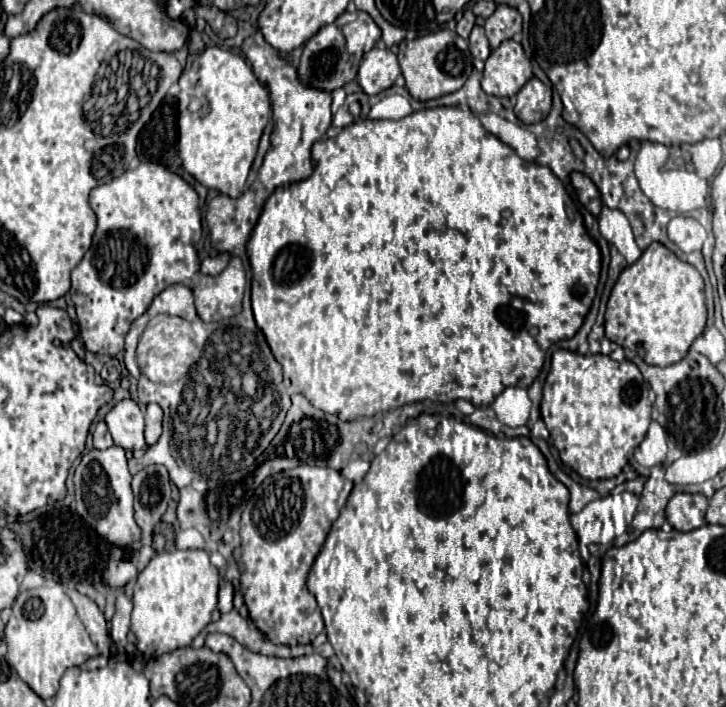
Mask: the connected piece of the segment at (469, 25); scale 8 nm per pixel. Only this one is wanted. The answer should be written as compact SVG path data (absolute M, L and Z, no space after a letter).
M466 8L464 14L462 14L462 18L460 18L460 22L458 22L458 26L456 26L456 32L458 32L458 36L468 38L468 34L472 32L472 28L474 28L474 14L472 14L470 8Z

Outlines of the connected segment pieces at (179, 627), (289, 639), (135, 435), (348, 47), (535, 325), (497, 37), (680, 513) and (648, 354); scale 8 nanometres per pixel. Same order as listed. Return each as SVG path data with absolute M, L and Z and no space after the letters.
M176 537L174 540L174 549L166 550L156 554L148 566L138 574L136 584L134 584L134 610L132 610L132 622L130 630L136 636L136 648L144 656L160 656L164 652L174 652L178 648L190 646L192 640L206 628L210 622L210 616L218 604L218 592L221 577L218 568L211 558L213 552L206 554L206 542L204 548L186 548L180 550L176 548Z
M298 466L268 476L248 500L240 526L240 590L252 622L272 644L312 644L324 630L320 608L306 588L306 578L350 490L352 482L334 468Z
M130 398L118 402L106 416L114 444L124 450L142 450L144 444L144 414Z
M362 10L358 12L342 12L332 24L320 28L304 46L300 64L298 64L298 80L304 86L332 92L336 88L342 88L346 82L352 82L358 74L358 66L362 60L362 54L376 46L380 40L380 28L376 22Z
M426 108L426 110L418 110L410 116L404 116L400 120L356 120L350 126L342 128L338 132L336 138L326 138L320 140L312 146L312 164L314 164L314 172L310 178L300 180L290 184L288 188L276 188L274 194L266 200L266 206L258 218L258 224L252 230L252 236L248 240L248 258L250 258L250 266L252 266L252 308L254 308L254 318L258 328L264 332L268 346L272 348L274 358L282 364L284 368L284 376L290 378L290 382L310 400L310 404L314 404L316 408L328 412L328 414L338 414L340 420L350 422L358 416L374 416L378 412L390 410L390 408L398 408L404 406L408 402L420 402L424 398L430 398L434 402L454 402L454 400L468 400L472 402L476 408L482 406L490 406L494 402L494 396L498 396L498 392L502 392L502 388L508 386L520 386L520 388L528 388L534 378L538 376L542 364L544 364L544 354L546 350L558 342L558 340L566 340L572 338L578 328L584 322L584 316L588 314L592 300L596 296L596 286L598 286L598 278L600 278L600 250L596 246L596 242L586 234L584 228L584 220L578 212L578 208L574 206L572 198L568 196L568 192L564 190L562 182L550 172L550 168L540 166L536 162L526 162L522 160L514 148L510 148L508 144L502 144L502 140L498 140L498 136L486 132L486 128L482 128L478 116L470 110L458 110L458 108Z
M498 6L492 16L486 18L486 36L490 40L492 48L498 48L500 42L512 38L522 30L522 16L516 8L510 6Z
M678 492L666 506L666 518L674 530L690 532L704 526L708 498L702 494Z
M652 242L642 256L626 266L618 276L610 300L606 306L606 336L622 348L634 350L644 362L654 366L668 366L678 362L690 348L690 344L704 332L706 326L706 304L704 304L704 280L700 272L680 260L664 244Z

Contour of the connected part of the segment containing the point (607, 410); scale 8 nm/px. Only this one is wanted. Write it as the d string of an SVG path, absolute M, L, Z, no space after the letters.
M556 350L543 386L540 417L560 460L588 480L618 476L652 422L648 392L650 386L632 362L616 362L604 354L580 356L570 350Z

